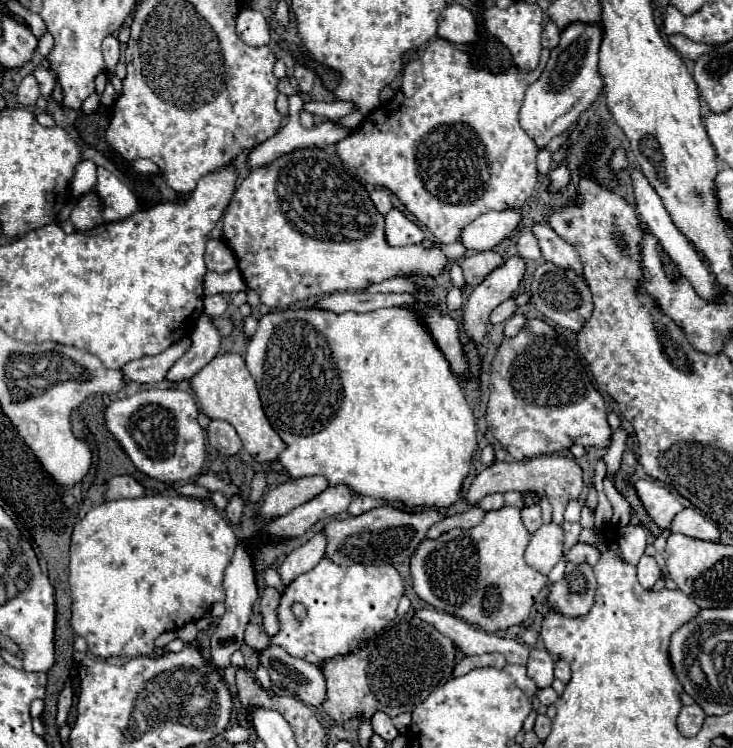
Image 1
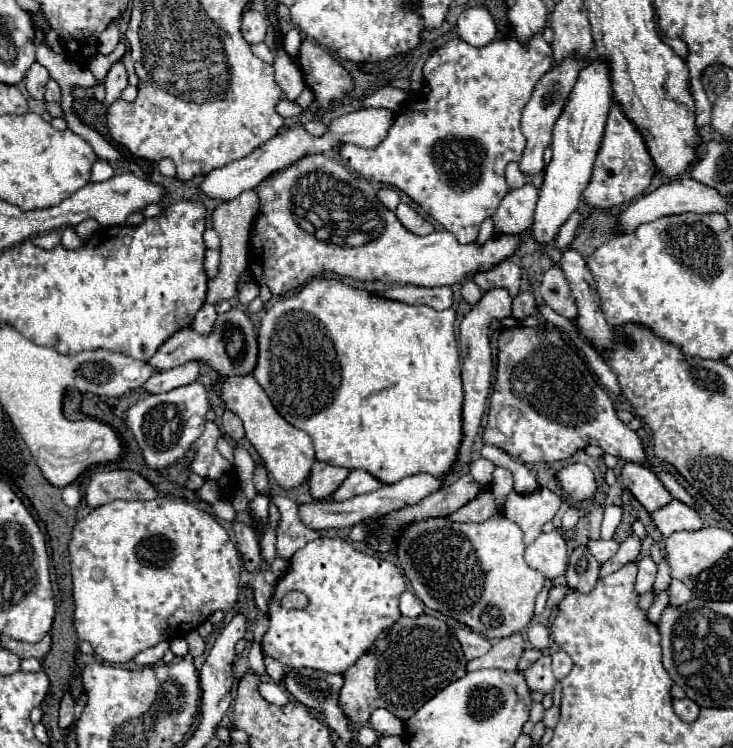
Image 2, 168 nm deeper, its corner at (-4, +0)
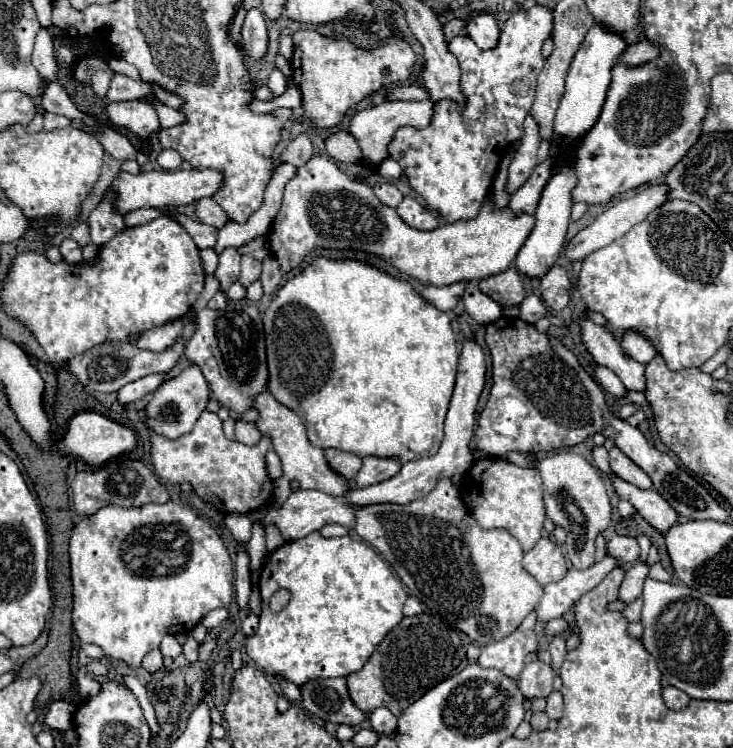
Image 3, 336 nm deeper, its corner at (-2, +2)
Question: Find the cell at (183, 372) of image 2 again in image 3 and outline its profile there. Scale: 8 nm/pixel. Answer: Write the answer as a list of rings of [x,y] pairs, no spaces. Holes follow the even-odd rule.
[[[147,375],[147,377],[143,377],[143,379],[137,379],[137,381],[133,381],[133,383],[123,385],[123,387],[117,391],[117,401],[119,401],[121,405],[129,405],[129,403],[135,403],[135,401],[143,399],[143,395],[155,391],[155,389],[161,385],[163,377],[165,377],[165,375]]]

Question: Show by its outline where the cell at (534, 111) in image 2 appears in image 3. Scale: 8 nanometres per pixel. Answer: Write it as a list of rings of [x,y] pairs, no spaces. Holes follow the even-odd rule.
[[[533,117],[525,119],[525,135],[521,137],[521,147],[515,151],[509,173],[507,173],[507,193],[515,193],[533,173],[533,167],[537,165],[537,149],[539,149],[541,137],[539,137],[539,125],[535,125]]]

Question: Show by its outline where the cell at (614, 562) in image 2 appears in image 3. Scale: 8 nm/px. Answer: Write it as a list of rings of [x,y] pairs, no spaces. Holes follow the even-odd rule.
[[[605,557],[603,561],[579,571],[579,569],[569,569],[569,573],[557,581],[545,587],[543,599],[537,605],[537,621],[547,623],[555,617],[563,617],[587,591],[591,591],[595,585],[603,581],[603,577],[617,567],[617,559]]]

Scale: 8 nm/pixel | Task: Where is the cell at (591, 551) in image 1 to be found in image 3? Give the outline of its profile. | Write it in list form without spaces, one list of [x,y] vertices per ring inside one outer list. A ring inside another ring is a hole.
[[[615,535],[609,545],[607,551],[611,557],[623,561],[623,563],[635,563],[639,559],[639,545],[635,537],[625,537],[625,535]]]

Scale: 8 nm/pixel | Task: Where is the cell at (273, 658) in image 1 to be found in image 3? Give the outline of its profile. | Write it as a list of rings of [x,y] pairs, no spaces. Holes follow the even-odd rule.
[[[343,677],[337,679],[315,679],[301,687],[303,707],[315,715],[331,723],[345,725],[361,725],[365,721],[365,711],[355,707],[347,693],[347,683]]]

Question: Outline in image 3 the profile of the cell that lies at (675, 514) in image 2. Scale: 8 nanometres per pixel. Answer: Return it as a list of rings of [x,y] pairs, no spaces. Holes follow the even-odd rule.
[[[609,473],[609,479],[611,479],[617,495],[621,499],[629,501],[637,509],[637,513],[657,531],[667,533],[677,523],[675,509],[671,509],[671,505],[667,505],[667,501],[663,501],[663,497],[659,497],[659,493],[655,493],[655,489],[643,491],[643,489],[635,487],[633,483],[619,479],[613,473]]]

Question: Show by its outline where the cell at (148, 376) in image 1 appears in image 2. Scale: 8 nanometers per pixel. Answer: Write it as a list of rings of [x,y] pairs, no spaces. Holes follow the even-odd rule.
[[[231,309],[217,317],[215,329],[209,335],[199,335],[193,329],[177,331],[177,335],[171,335],[159,351],[149,359],[149,365],[155,371],[167,371],[177,365],[183,365],[187,361],[201,361],[209,367],[213,367],[219,375],[247,375],[255,369],[257,363],[257,335],[253,331],[253,323],[249,315],[241,309]]]

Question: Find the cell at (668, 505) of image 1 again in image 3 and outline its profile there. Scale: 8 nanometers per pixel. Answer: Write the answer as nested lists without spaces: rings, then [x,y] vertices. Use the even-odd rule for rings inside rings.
[[[615,445],[611,447],[611,451],[609,451],[609,465],[611,465],[611,471],[617,475],[617,477],[621,477],[621,479],[625,479],[625,481],[629,481],[629,483],[633,483],[633,485],[639,485],[639,489],[653,489],[653,483],[651,483],[651,479],[647,477],[647,473],[641,469],[641,467],[637,467],[621,449],[617,449]]]

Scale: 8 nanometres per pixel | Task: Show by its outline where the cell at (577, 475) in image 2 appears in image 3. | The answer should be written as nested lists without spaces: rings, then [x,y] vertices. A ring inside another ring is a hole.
[[[559,451],[545,457],[539,463],[543,479],[543,503],[545,517],[567,531],[567,557],[575,569],[587,569],[593,565],[595,539],[611,523],[611,503],[605,491],[605,483],[599,471],[581,455],[571,451]]]

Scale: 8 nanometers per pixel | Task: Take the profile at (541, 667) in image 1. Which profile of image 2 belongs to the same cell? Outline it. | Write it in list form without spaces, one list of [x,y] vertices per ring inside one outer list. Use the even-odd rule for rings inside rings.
[[[545,653],[541,659],[537,659],[527,671],[525,671],[525,679],[527,685],[533,691],[541,691],[541,693],[551,693],[555,689],[557,679],[553,677],[551,671],[551,657]]]

